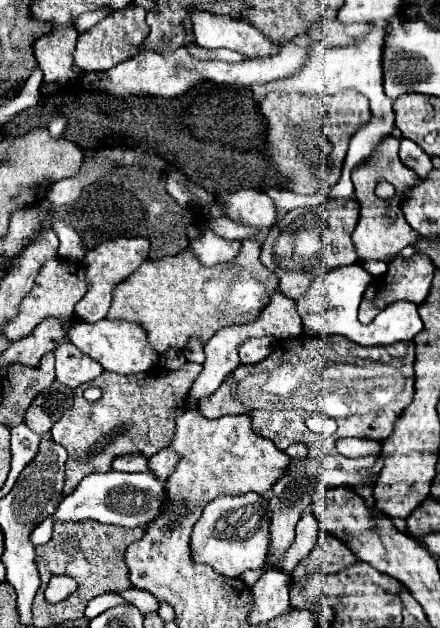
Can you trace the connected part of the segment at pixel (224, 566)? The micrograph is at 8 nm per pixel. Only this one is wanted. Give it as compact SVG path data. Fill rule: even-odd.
M220 495L204 507L202 517L194 525L192 553L200 563L212 565L226 577L240 577L248 569L262 569L270 547L270 523L268 501L262 495Z

